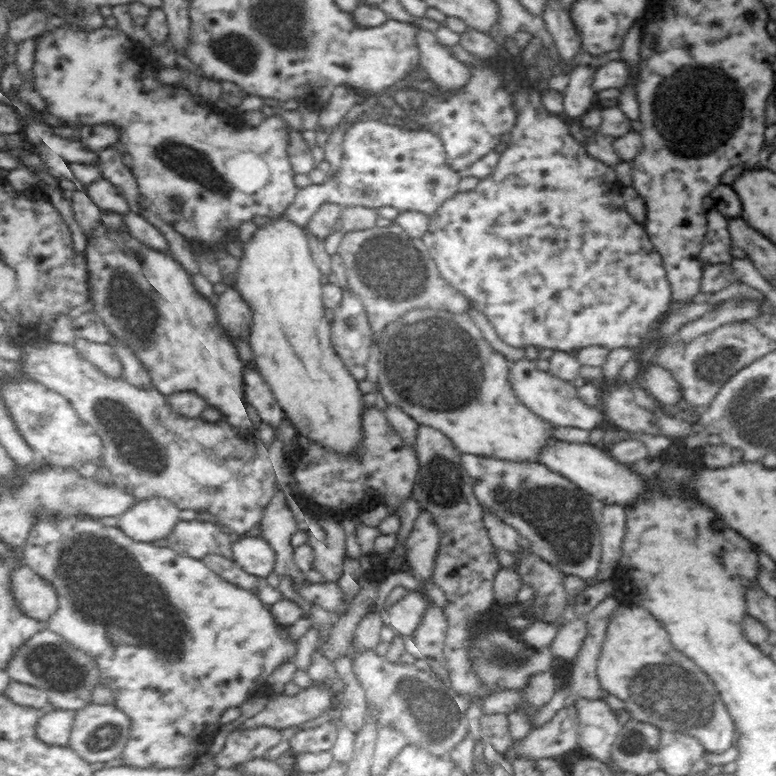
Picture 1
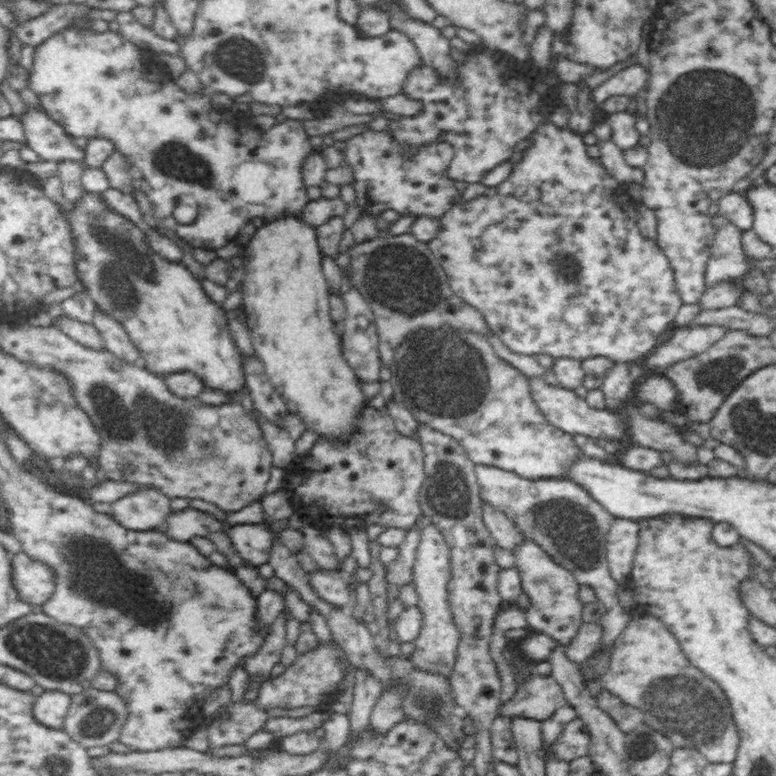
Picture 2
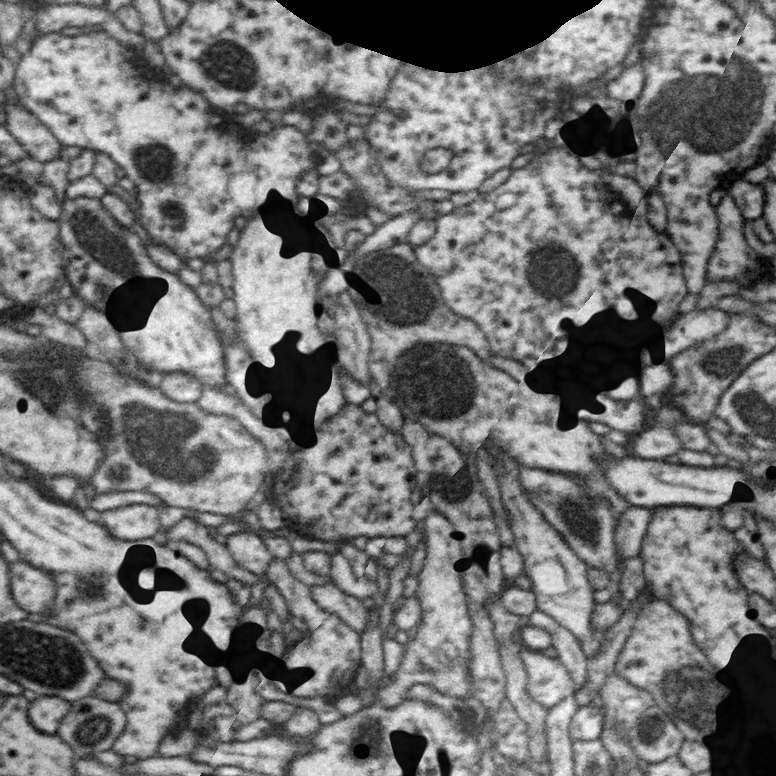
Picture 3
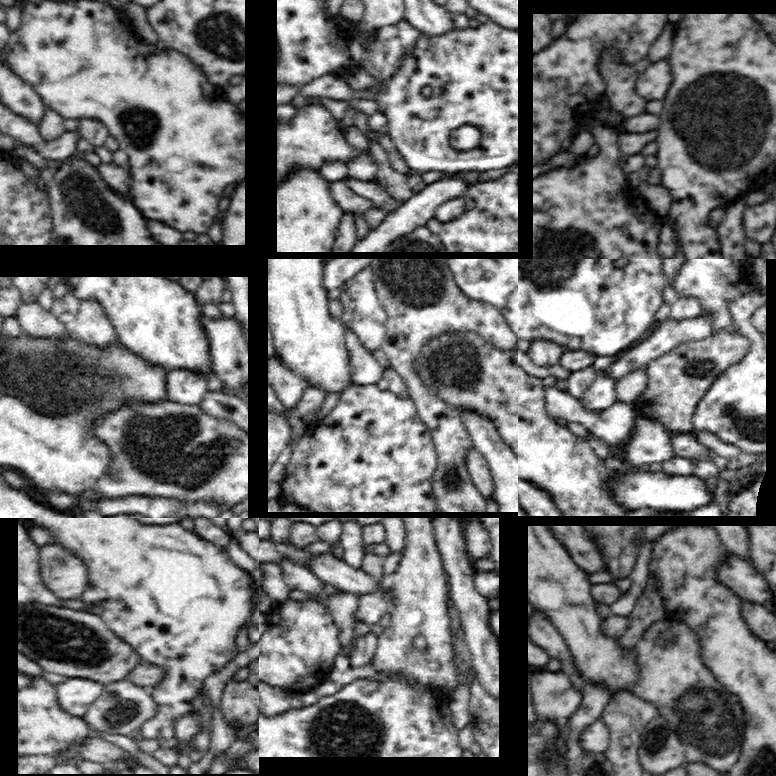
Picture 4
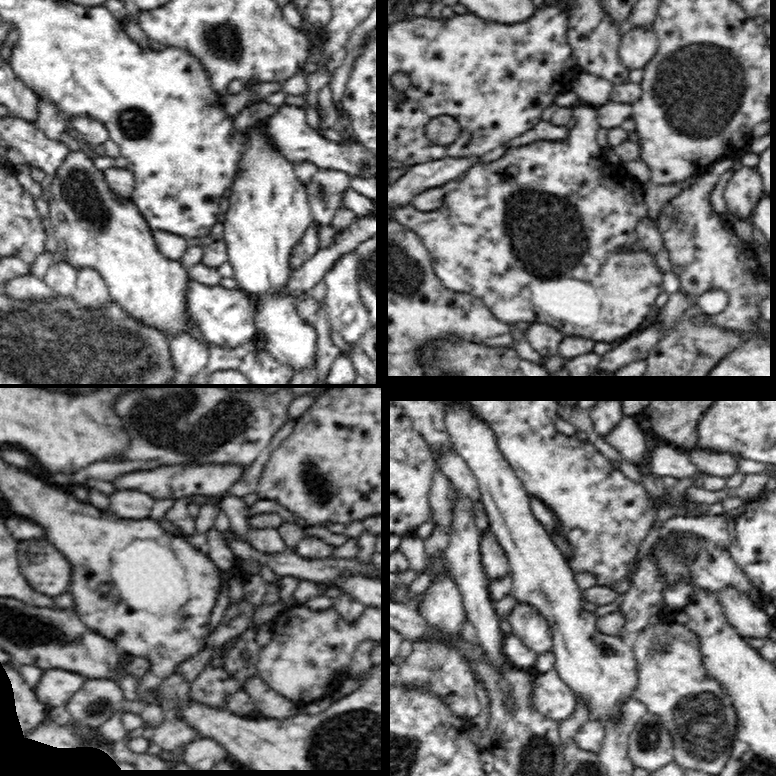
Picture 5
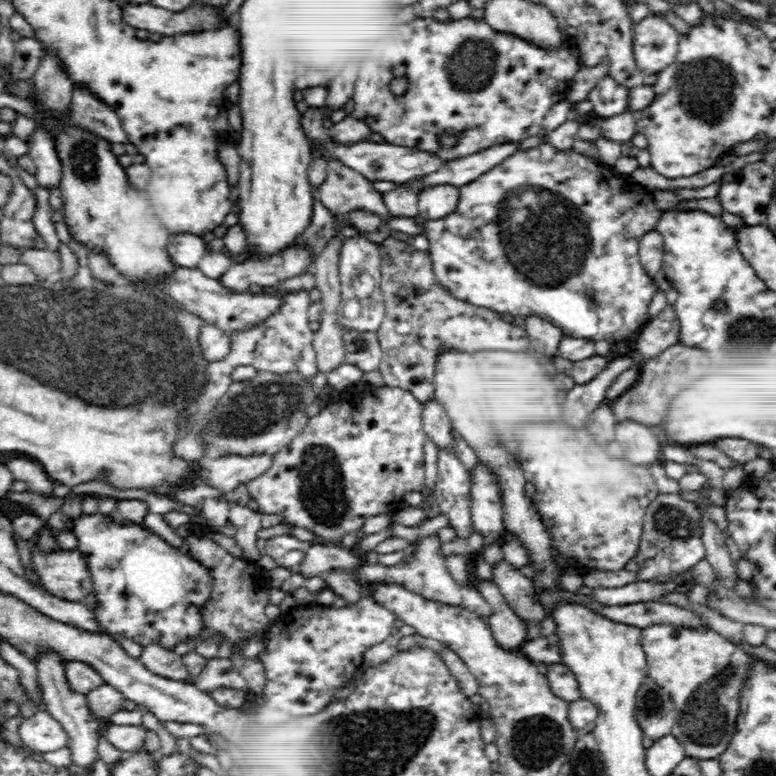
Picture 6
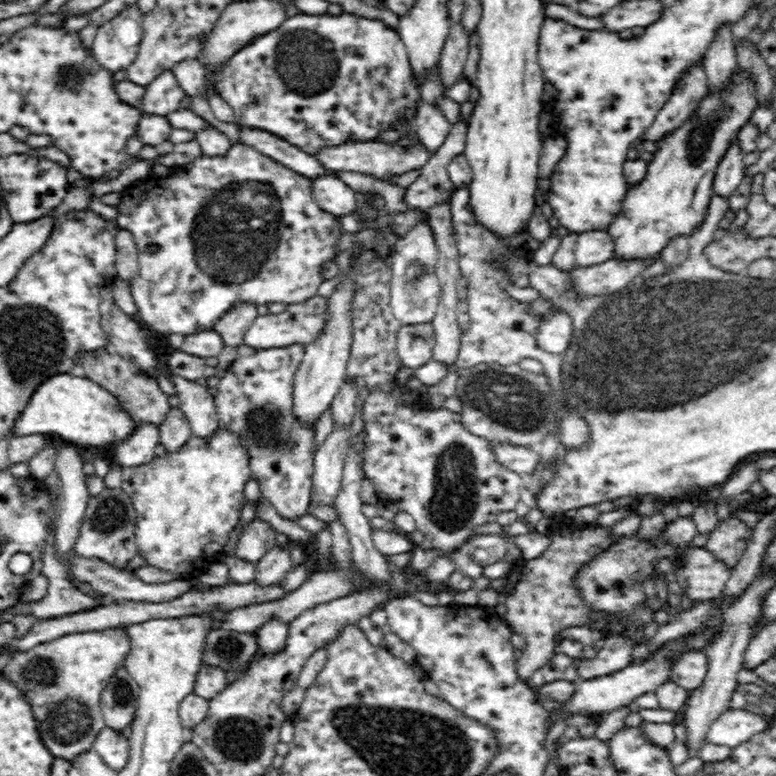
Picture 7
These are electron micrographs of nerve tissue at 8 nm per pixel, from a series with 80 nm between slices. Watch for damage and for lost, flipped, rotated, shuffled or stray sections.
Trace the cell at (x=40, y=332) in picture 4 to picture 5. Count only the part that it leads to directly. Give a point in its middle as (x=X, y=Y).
(x=24, y=288)

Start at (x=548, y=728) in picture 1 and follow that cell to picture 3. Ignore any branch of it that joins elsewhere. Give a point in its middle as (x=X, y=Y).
(x=588, y=723)

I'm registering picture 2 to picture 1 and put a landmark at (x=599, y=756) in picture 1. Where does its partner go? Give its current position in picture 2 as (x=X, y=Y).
(x=608, y=768)

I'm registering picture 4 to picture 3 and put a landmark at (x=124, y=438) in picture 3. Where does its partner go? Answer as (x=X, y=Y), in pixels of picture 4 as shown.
(x=121, y=445)

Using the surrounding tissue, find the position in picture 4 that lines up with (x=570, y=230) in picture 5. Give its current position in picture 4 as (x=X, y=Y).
(x=591, y=256)

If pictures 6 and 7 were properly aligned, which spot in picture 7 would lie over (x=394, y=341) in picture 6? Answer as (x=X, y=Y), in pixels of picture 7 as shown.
(x=381, y=341)

